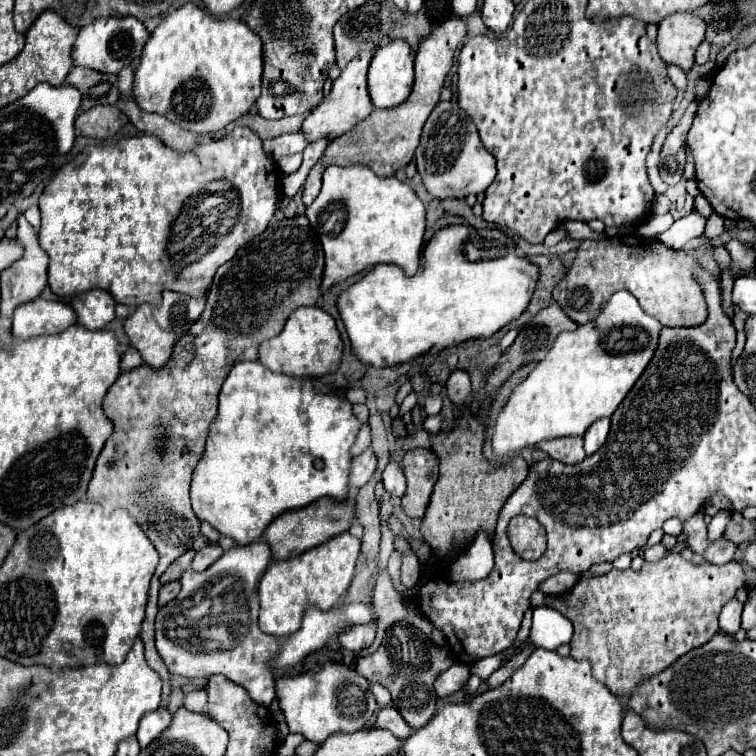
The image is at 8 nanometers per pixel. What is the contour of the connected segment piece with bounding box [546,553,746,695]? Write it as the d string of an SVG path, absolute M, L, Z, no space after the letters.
M668 553L656 563L644 563L640 571L612 569L610 573L600 577L582 573L570 593L562 597L550 595L546 605L558 609L574 625L570 655L574 659L590 661L594 677L604 683L614 695L630 695L632 687L642 677L664 671L664 667L672 665L674 659L682 657L686 651L710 641L712 635L718 633L718 615L722 607L742 587L746 587L746 571L736 561L730 561L726 565L694 565L682 559L678 553Z

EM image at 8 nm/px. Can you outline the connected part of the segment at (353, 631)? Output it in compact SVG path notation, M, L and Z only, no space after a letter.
M370 623L370 625L350 627L348 631L342 631L338 639L340 639L340 645L342 645L346 651L358 653L358 651L368 649L368 647L372 645L374 635L376 635L376 625Z

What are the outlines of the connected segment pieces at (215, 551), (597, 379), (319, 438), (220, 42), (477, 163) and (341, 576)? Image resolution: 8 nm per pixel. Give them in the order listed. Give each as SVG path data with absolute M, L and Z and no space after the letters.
M206 545L206 547L202 547L202 549L196 553L194 561L192 561L192 569L194 569L194 571L204 571L204 569L210 567L222 553L224 553L224 551L222 551L220 545Z
M616 291L600 311L598 319L580 325L576 331L560 333L548 355L538 361L536 367L528 373L528 377L512 389L506 405L502 407L496 419L492 433L492 451L496 455L496 463L500 463L510 453L516 453L526 447L538 447L548 439L584 435L596 419L610 417L622 403L622 399L628 395L636 379L642 375L646 363L652 359L660 329L660 321L644 313L632 293Z
M260 361L236 363L222 385L218 417L206 441L206 453L194 471L190 497L196 517L232 537L238 545L248 545L258 541L268 523L284 511L306 507L320 497L330 497L338 503L350 499L350 447L360 425L346 399L320 395L310 381L274 373Z
M186 3L160 21L134 71L132 97L144 111L164 115L192 133L218 133L260 97L262 43L246 23L218 19Z
M454 101L438 103L434 107L432 115L428 117L424 131L422 131L422 141L416 149L416 165L418 165L418 173L422 175L422 181L428 189L428 193L436 199L464 199L468 195L480 195L488 189L488 185L496 177L496 159L484 149L472 119Z
M348 531L330 537L328 541L304 551L296 559L286 559L280 563L270 563L260 587L260 629L274 637L290 635L300 627L302 613L308 605L318 605L320 609L334 607L342 595L348 591L354 577L354 565L360 553L360 539L352 537Z

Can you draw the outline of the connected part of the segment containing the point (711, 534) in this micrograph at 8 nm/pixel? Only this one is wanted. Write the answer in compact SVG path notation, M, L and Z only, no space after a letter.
M718 511L712 517L712 521L708 523L708 539L710 541L718 541L722 537L726 525L728 525L728 511Z

